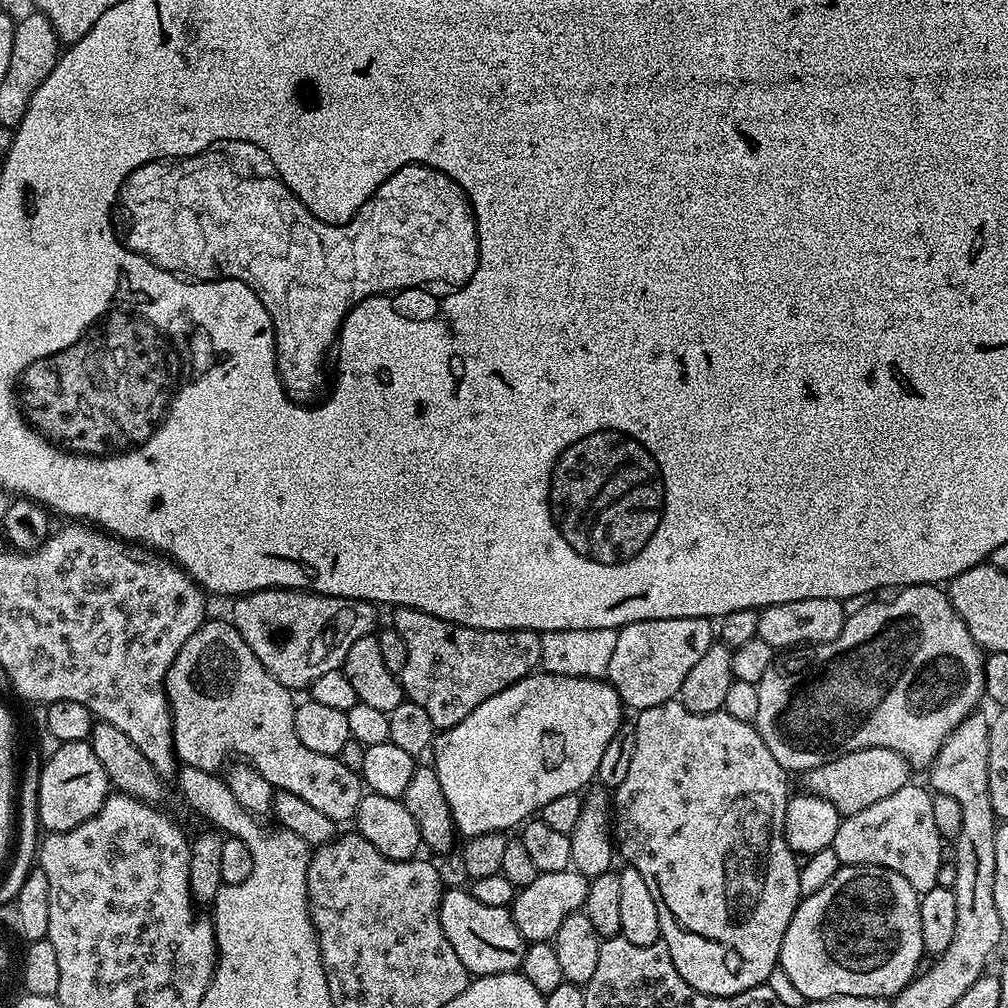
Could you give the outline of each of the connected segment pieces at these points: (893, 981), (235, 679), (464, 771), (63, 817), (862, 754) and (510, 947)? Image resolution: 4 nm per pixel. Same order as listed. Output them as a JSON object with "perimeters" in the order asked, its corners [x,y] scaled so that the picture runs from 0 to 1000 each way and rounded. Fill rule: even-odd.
{"perimeters":[[[[838,857],[808,887],[797,890],[794,897],[788,903],[788,911],[784,911],[784,919],[780,919],[780,927],[776,931],[776,942],[774,943],[773,963],[778,963],[780,971],[786,975],[786,980],[792,987],[798,988],[799,993],[818,992],[828,988],[854,988],[855,990],[871,990],[876,992],[890,988],[902,974],[908,972],[914,963],[913,951],[918,951],[917,936],[915,935],[915,911],[913,910],[913,889],[895,867],[887,867],[887,863],[879,863],[875,859],[863,859],[862,857]]],[[[203,614],[200,622],[185,633],[185,641],[177,645],[177,653],[173,653],[165,669],[163,687],[167,689],[167,702],[171,705],[171,731],[175,752],[180,759],[217,767],[235,746],[238,749],[235,751],[254,762],[256,768],[270,778],[271,783],[294,788],[300,792],[300,796],[305,796],[328,813],[340,815],[352,811],[359,789],[356,765],[352,761],[344,762],[337,750],[315,748],[315,744],[300,740],[289,709],[278,710],[279,684],[272,681],[264,661],[256,657],[252,645],[244,641],[240,629],[236,629],[236,625],[225,614]]],[[[533,665],[490,688],[490,692],[482,692],[474,704],[462,708],[450,721],[439,723],[431,734],[431,761],[435,776],[438,776],[438,788],[446,796],[453,826],[463,831],[515,822],[535,808],[542,796],[582,783],[591,774],[593,755],[614,724],[619,709],[621,703],[615,697],[615,689],[598,674],[563,672],[541,665]]],[[[87,734],[65,736],[60,739],[54,750],[43,755],[40,779],[37,784],[37,808],[39,820],[45,826],[73,823],[81,815],[95,810],[109,788],[109,775],[101,756],[93,749]]],[[[856,742],[847,744],[835,752],[827,752],[815,760],[805,762],[803,766],[797,767],[797,785],[803,790],[819,792],[819,796],[826,798],[833,806],[834,811],[846,810],[851,808],[851,804],[859,804],[859,800],[867,800],[867,796],[875,796],[875,792],[883,792],[883,788],[895,784],[895,780],[903,777],[901,766],[903,767],[903,760],[899,756],[899,752],[895,752],[895,748],[878,742]]],[[[448,881],[438,888],[437,914],[446,938],[450,938],[450,946],[454,946],[458,958],[462,958],[469,969],[511,964],[520,952],[522,934],[514,919],[510,919],[510,911],[504,901],[478,899],[467,884]]]]}

